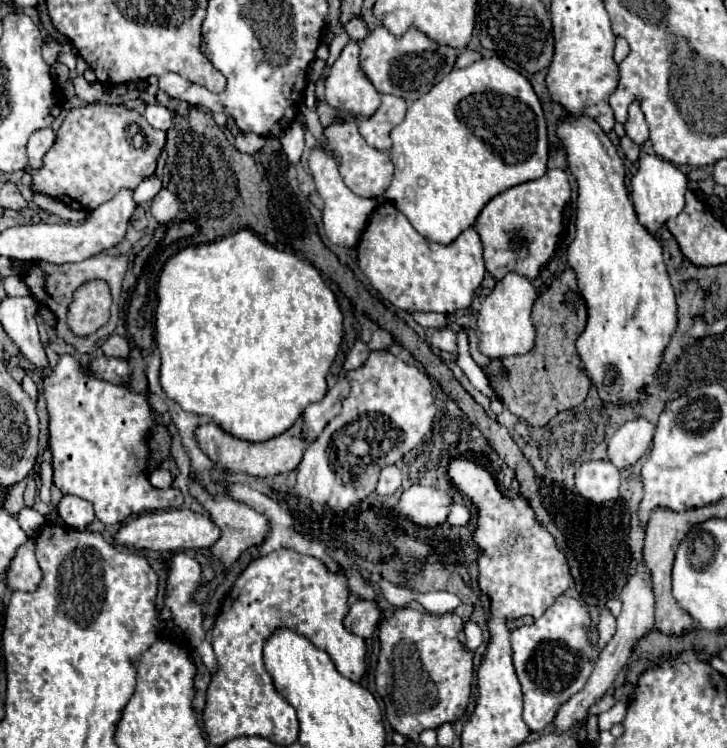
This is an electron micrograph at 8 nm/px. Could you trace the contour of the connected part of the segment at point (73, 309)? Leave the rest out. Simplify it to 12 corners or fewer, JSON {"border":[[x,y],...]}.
{"border":[[96,278],[80,284],[66,322],[78,338],[110,320],[110,286]]}

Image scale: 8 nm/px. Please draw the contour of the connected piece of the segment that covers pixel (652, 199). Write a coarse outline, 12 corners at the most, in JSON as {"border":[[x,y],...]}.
{"border":[[652,154],[630,192],[640,224],[656,234],[682,212],[688,178]]}

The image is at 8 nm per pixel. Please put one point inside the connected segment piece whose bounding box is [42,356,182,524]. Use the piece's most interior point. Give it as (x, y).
(98, 432)

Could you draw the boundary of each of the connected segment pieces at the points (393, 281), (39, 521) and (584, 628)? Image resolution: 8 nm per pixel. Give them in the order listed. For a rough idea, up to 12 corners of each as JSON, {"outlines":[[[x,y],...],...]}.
{"outlines":[[[388,200],[370,214],[360,270],[396,308],[468,308],[486,274],[472,226],[420,236]],[[24,508],[18,522],[30,538],[46,524],[44,516]],[[582,600],[512,630],[524,722],[546,730],[596,650]]]}

